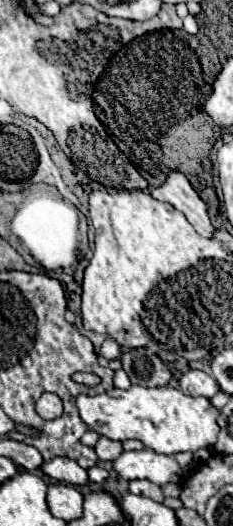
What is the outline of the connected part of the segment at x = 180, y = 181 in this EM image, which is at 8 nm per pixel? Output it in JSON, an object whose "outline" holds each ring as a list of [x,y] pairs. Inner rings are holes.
{"outline":[[[168,172],[168,178],[162,186],[150,188],[148,194],[160,202],[172,204],[176,210],[180,210],[186,220],[196,228],[202,236],[212,236],[212,222],[206,212],[206,204],[200,200],[196,190],[190,186],[188,178],[182,172]]]}

